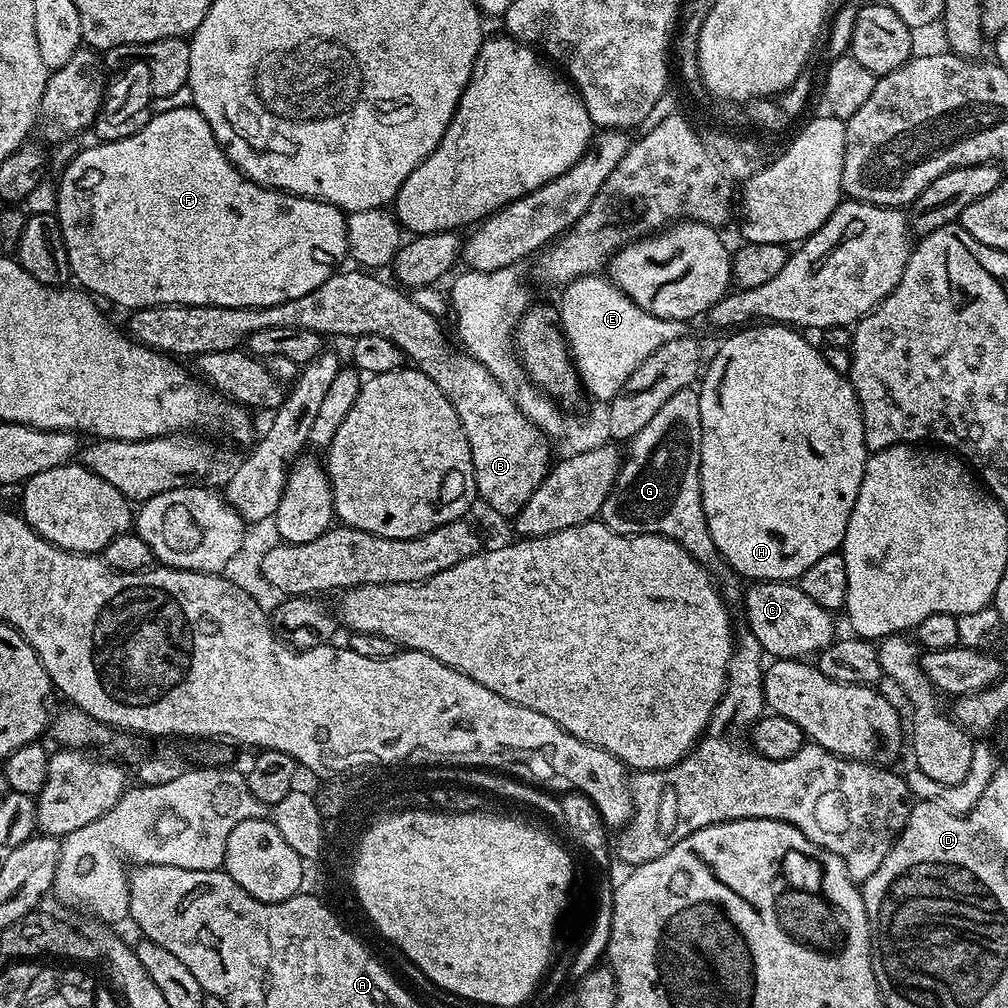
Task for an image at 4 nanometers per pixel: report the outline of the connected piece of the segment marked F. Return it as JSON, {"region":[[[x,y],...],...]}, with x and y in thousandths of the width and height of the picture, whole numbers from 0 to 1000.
{"region":[[[192,105],[186,106],[187,107],[167,107],[164,111],[156,110],[147,118],[145,125],[141,125],[141,129],[137,129],[137,133],[129,133],[129,137],[121,137],[120,139],[104,139],[102,141],[92,142],[92,147],[81,148],[80,151],[64,165],[63,172],[60,175],[60,184],[56,187],[56,206],[54,205],[54,213],[56,219],[60,222],[62,236],[65,240],[65,252],[69,256],[69,268],[71,269],[74,281],[78,283],[82,289],[90,292],[92,295],[98,296],[100,299],[108,298],[109,301],[116,302],[119,306],[127,306],[126,308],[161,304],[162,302],[224,304],[225,306],[235,306],[236,304],[272,304],[280,300],[288,300],[288,296],[300,296],[300,292],[308,292],[308,288],[315,288],[315,284],[319,284],[319,280],[323,280],[323,276],[329,274],[331,267],[336,263],[333,261],[335,261],[337,257],[342,257],[342,255],[345,254],[345,220],[342,211],[331,205],[331,203],[324,202],[318,198],[309,198],[307,194],[294,194],[290,190],[277,190],[274,187],[261,187],[258,183],[253,183],[248,177],[244,177],[226,160],[226,154],[218,148],[218,142],[212,137],[208,125],[204,121],[204,117],[200,117],[200,113]]]}

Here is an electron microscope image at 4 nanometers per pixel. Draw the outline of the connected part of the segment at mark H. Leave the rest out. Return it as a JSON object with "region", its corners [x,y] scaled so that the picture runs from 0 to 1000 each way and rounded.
{"region":[[[758,319],[753,323],[755,325],[738,323],[719,332],[722,334],[715,339],[714,346],[706,353],[706,358],[703,361],[701,358],[696,376],[692,381],[696,411],[696,435],[694,436],[696,506],[700,510],[704,534],[708,534],[708,542],[714,548],[715,557],[725,563],[729,570],[742,577],[756,575],[790,577],[807,558],[812,558],[812,554],[819,554],[819,550],[830,547],[836,541],[839,522],[843,518],[843,510],[847,506],[851,486],[855,482],[855,470],[859,466],[863,449],[857,438],[853,400],[845,385],[845,378],[840,372],[827,367],[827,363],[819,359],[816,348],[813,344],[810,346],[798,334],[801,332],[797,328],[769,319]]]}

